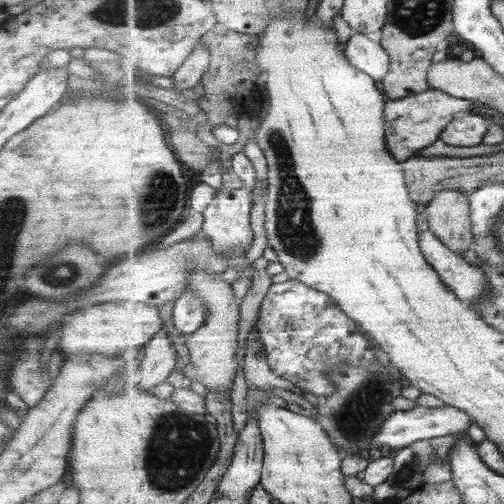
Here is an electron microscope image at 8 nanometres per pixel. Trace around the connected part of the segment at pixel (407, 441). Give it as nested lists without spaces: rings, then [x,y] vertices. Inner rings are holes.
[[[416,404],[412,409],[407,411],[395,411],[379,429],[374,436],[372,446],[387,446],[396,450],[407,448],[421,439],[439,438],[439,436],[447,436],[447,434],[460,434],[469,430],[469,426],[474,422],[474,418],[462,411],[460,408],[451,405],[443,405],[438,408],[428,408]]]

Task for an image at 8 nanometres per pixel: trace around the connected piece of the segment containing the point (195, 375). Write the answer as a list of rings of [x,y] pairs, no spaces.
[[[195,269],[190,274],[188,292],[198,294],[206,304],[209,316],[206,323],[185,342],[190,354],[188,365],[182,368],[190,379],[197,380],[208,389],[226,390],[233,388],[233,380],[237,376],[240,364],[237,362],[239,333],[241,323],[241,301],[234,292],[233,284],[229,284],[222,273],[210,273],[203,269]]]

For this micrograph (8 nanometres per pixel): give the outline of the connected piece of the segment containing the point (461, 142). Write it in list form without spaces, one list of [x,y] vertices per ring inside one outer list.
[[[461,112],[447,126],[439,138],[451,146],[479,146],[489,130],[489,120],[470,112]]]

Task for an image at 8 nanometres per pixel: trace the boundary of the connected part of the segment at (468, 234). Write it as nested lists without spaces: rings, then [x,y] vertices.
[[[456,190],[441,191],[425,207],[426,226],[453,252],[463,254],[474,241],[470,197]]]

